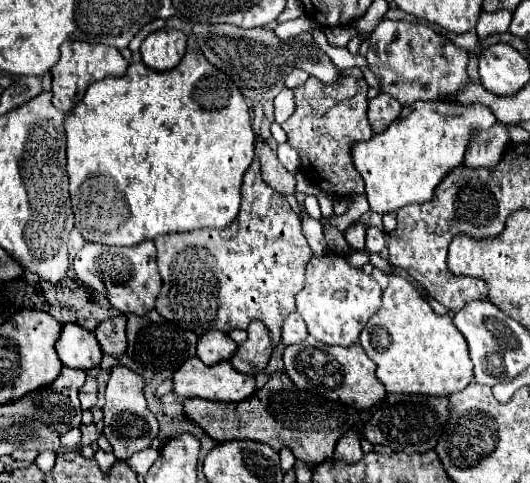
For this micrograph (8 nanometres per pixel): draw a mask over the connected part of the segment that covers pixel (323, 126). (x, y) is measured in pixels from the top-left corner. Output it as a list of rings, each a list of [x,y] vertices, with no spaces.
[[[310,76],[302,86],[294,88],[294,102],[296,110],[294,114],[282,124],[288,144],[298,150],[300,154],[300,170],[302,174],[328,192],[330,196],[352,196],[352,194],[364,194],[364,180],[360,180],[360,174],[356,172],[352,164],[352,144],[358,144],[360,140],[368,140],[374,132],[366,120],[366,106],[368,106],[368,82],[364,78],[352,78],[352,76],[340,76],[336,84],[324,84],[322,80],[316,80]]]

